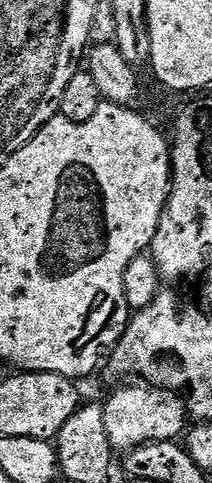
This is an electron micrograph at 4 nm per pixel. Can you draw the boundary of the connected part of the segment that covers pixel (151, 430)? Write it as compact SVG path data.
M125 383L122 385L125 386L115 390L109 398L104 398L103 401L107 439L113 444L114 450L128 451L143 443L172 441L182 436L183 430L186 428L187 414L184 400L176 392L164 387L150 387L145 383Z

